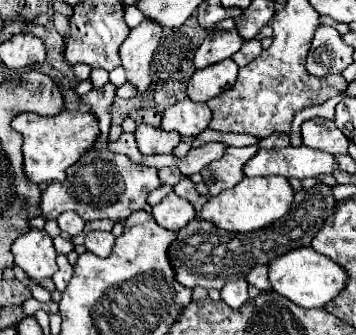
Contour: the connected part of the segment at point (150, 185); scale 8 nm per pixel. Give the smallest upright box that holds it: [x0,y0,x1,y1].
[42,150,160,222]

